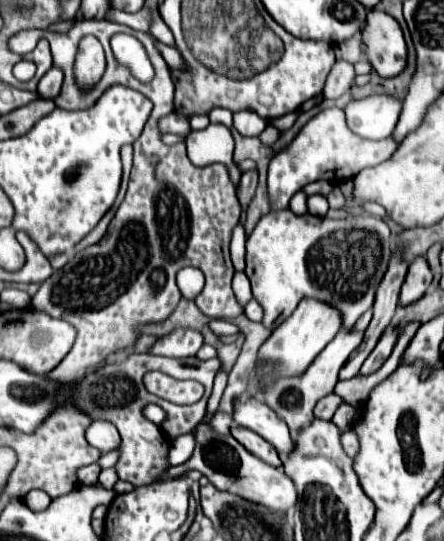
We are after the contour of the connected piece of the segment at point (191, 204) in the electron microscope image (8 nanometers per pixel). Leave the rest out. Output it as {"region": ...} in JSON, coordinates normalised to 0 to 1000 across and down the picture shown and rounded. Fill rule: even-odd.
{"region":[[[182,37],[151,63],[101,59],[97,63],[119,96],[119,122],[142,129],[142,163],[124,181],[124,192],[146,203],[205,200],[205,189],[255,155],[300,163],[345,189],[345,207],[322,237],[322,248],[300,262],[304,303],[286,359],[255,399],[241,433],[209,455],[173,466],[155,488],[119,503],[70,551],[79,573],[101,573],[110,584],[151,591],[173,606],[169,640],[133,680],[115,684],[106,699],[133,706],[133,713],[164,713],[182,706],[205,684],[232,677],[236,662],[255,651],[291,643],[309,632],[309,606],[340,595],[367,595],[385,584],[410,549],[394,510],[417,492],[439,492],[462,506],[462,532],[439,551],[444,569],[471,588],[520,591],[547,577],[520,536],[525,488],[516,477],[520,429],[538,410],[543,381],[529,366],[529,340],[516,329],[516,314],[502,303],[475,303],[444,311],[426,299],[417,264],[372,270],[354,240],[354,222],[390,207],[390,152],[376,115],[349,89],[349,70],[331,59],[304,59],[291,48],[223,37]],[[282,59],[313,70],[331,92],[331,104],[349,126],[354,155],[318,155],[291,137],[282,122],[264,122],[245,74],[255,63]],[[209,63],[236,89],[241,129],[227,152],[205,170],[182,170],[164,152],[164,111],[173,81],[187,67]]]}

